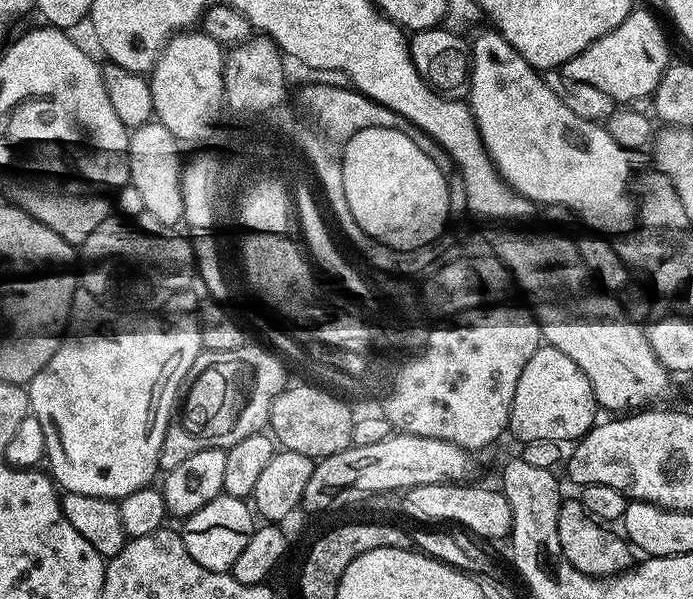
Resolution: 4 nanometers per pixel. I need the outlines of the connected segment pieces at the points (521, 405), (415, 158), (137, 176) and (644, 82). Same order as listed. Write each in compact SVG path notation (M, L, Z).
M541 346L526 362L518 390L514 390L511 435L520 440L569 440L575 442L597 423L598 405L592 393L592 383L578 370L574 358L566 358L562 350Z
M389 128L358 130L342 146L342 186L346 190L346 202L354 222L366 230L378 242L388 247L410 249L422 247L441 237L447 229L448 179L443 170L420 149L416 140L408 137L407 131L399 132Z
M155 118L131 129L128 134L128 183L140 191L145 213L160 224L169 226L179 225L184 218L180 148L181 141L176 140L174 134L170 134L170 130Z
M633 7L630 15L610 34L598 38L586 50L574 54L562 66L562 73L568 80L576 84L589 84L596 92L609 96L616 102L640 102L643 98L651 97L656 91L662 74L668 68L670 57L668 57L668 40L660 29L660 24L651 16L653 13L647 7Z

